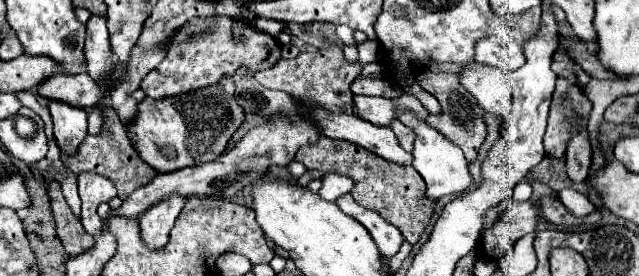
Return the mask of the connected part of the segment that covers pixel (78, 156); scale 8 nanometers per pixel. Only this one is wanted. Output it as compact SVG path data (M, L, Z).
M102 106L100 108L104 112L104 124L100 134L88 134L84 138L84 142L78 146L76 154L64 154L60 152L60 158L64 162L64 166L68 170L72 170L74 174L84 174L84 172L94 172L100 176L106 176L116 188L118 188L118 197L120 200L126 200L134 190L138 190L140 186L146 186L148 182L154 180L156 170L148 168L146 162L142 162L138 158L138 154L132 150L132 144L128 142L126 134L124 134L124 126L116 114L116 110L112 110L112 106Z

